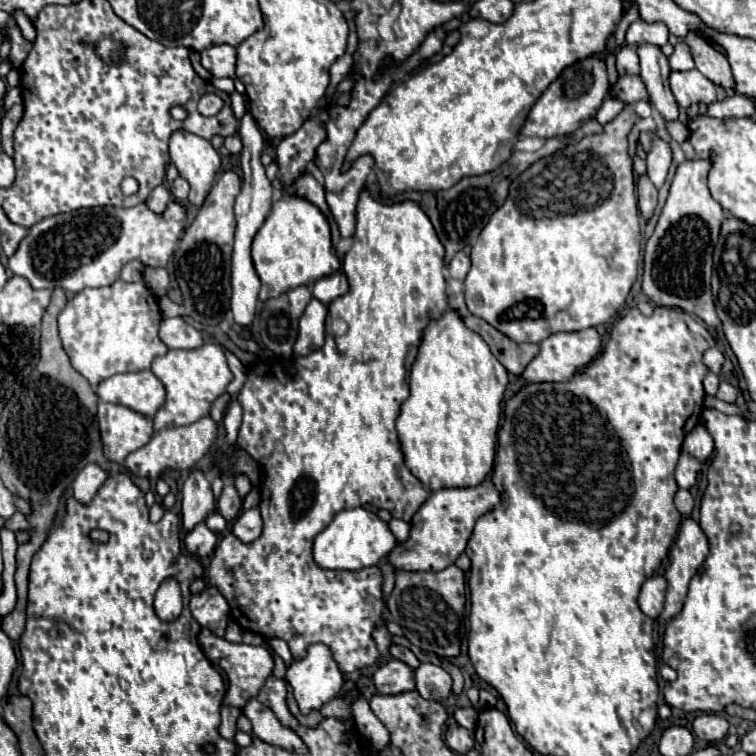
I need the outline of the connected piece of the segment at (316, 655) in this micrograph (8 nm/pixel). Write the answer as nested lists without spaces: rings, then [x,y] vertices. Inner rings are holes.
[[[313,644],[303,660],[295,660],[287,670],[287,682],[293,686],[295,700],[301,714],[319,710],[323,704],[331,702],[341,686],[343,674],[337,670],[333,656],[327,646]]]

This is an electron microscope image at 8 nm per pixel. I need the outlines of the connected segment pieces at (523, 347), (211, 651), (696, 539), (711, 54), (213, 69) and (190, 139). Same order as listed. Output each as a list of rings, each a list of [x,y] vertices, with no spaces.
[[[473,314],[465,316],[463,322],[465,322],[465,326],[469,330],[477,332],[487,342],[493,356],[513,376],[521,376],[525,366],[539,354],[539,344],[517,344],[517,342],[509,340],[505,334],[501,334],[499,330],[495,330],[493,326],[489,326],[485,320],[481,320],[481,318],[473,316]]]
[[[201,628],[199,644],[201,644],[205,656],[213,664],[223,668],[227,678],[229,678],[229,690],[227,690],[227,694],[223,698],[223,704],[227,704],[227,706],[235,706],[235,708],[241,710],[247,700],[251,700],[251,698],[255,698],[259,694],[259,690],[263,688],[267,676],[271,676],[273,656],[271,656],[271,652],[265,646],[249,646],[249,644],[243,644],[243,642],[241,644],[233,644],[233,642],[227,642],[225,638],[215,636],[207,628]]]
[[[685,518],[681,522],[679,536],[669,552],[669,566],[665,570],[669,588],[659,622],[667,622],[681,612],[689,582],[693,574],[699,570],[699,566],[705,562],[707,554],[709,554],[709,542],[699,522],[695,522],[693,518]]]
[[[689,30],[687,36],[683,38],[683,42],[689,46],[691,56],[695,60],[695,68],[707,76],[713,84],[723,86],[725,90],[733,88],[733,74],[731,74],[731,66],[729,60],[725,58],[723,52],[715,50],[707,38],[703,38],[701,34]]]
[[[219,44],[219,46],[211,46],[211,48],[203,50],[201,64],[217,78],[231,78],[235,82],[237,92],[245,94],[245,86],[235,74],[235,64],[237,64],[237,48],[235,46]]]
[[[175,130],[169,138],[171,162],[179,174],[191,184],[189,202],[201,206],[213,186],[213,178],[221,166],[221,158],[209,140],[187,130]]]

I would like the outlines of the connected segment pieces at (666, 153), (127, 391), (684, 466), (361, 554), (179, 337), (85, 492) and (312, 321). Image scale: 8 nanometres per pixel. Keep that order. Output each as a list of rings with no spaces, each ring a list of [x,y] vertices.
[[[661,138],[653,140],[653,148],[647,154],[647,168],[649,168],[649,180],[655,184],[655,188],[661,188],[665,178],[667,178],[667,170],[671,164],[671,150],[669,144],[663,142]]]
[[[151,370],[115,374],[97,386],[97,396],[103,402],[127,406],[147,418],[165,404],[165,388]]]
[[[681,452],[681,458],[677,462],[677,468],[675,468],[675,480],[677,480],[677,486],[679,488],[691,488],[695,484],[695,478],[697,478],[697,472],[701,470],[701,462],[687,454],[687,452]]]
[[[351,508],[341,510],[333,522],[315,538],[313,544],[313,558],[321,568],[329,570],[361,570],[375,566],[381,558],[385,558],[393,546],[395,536],[389,530],[387,522],[383,522],[377,514],[365,510],[365,508]]]
[[[181,316],[163,318],[159,336],[173,350],[175,348],[191,350],[191,348],[199,348],[203,344],[203,334],[199,330],[195,330],[191,324],[187,324]]]
[[[85,466],[75,482],[73,482],[73,496],[81,502],[81,504],[89,504],[93,500],[93,496],[97,494],[101,482],[105,482],[109,474],[105,470],[101,470],[99,466]]]
[[[313,298],[309,306],[305,308],[301,322],[299,322],[299,336],[293,346],[295,354],[309,354],[323,346],[325,336],[325,318],[327,318],[329,306]]]

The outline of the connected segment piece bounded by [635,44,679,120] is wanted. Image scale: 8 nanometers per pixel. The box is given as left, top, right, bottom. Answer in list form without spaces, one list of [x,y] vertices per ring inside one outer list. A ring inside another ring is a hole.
[[[639,44],[635,46],[635,52],[639,56],[641,64],[641,78],[649,90],[649,96],[653,100],[655,110],[665,120],[677,120],[677,102],[673,98],[673,92],[669,88],[669,60],[661,52],[659,46],[653,44]]]

